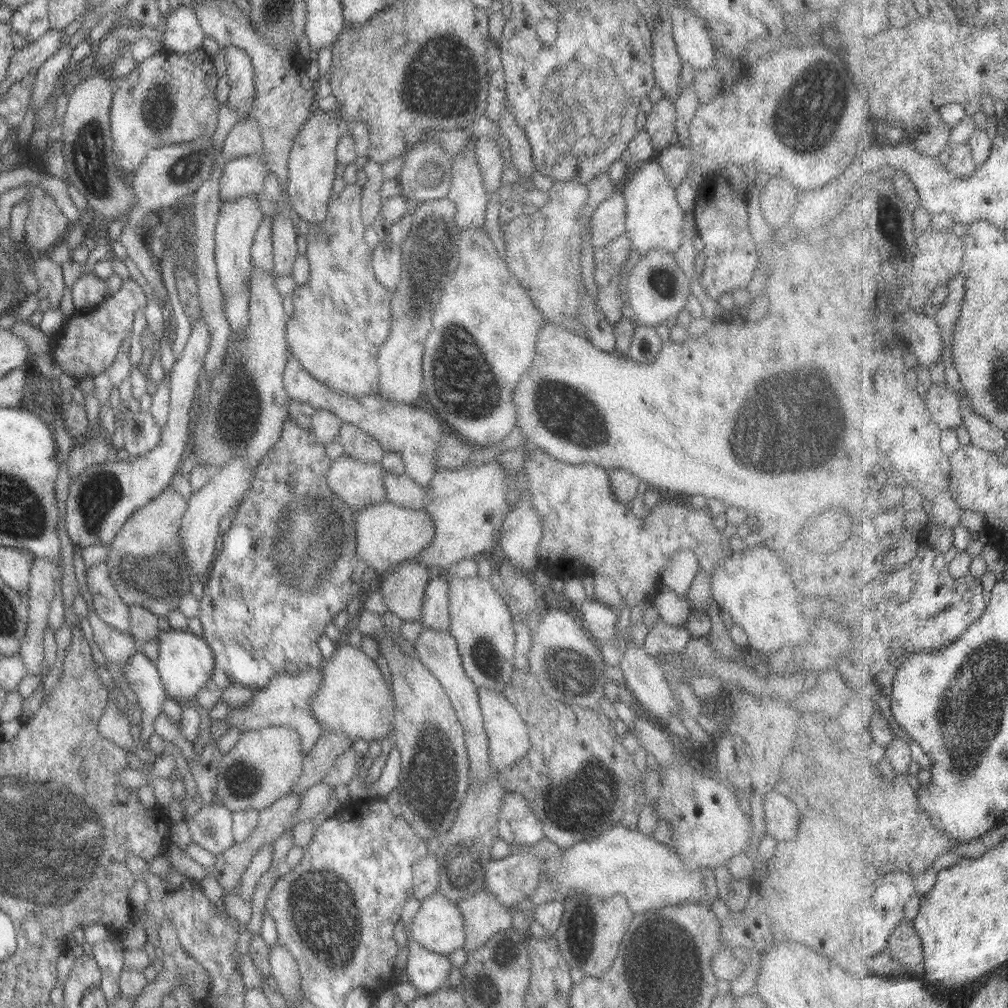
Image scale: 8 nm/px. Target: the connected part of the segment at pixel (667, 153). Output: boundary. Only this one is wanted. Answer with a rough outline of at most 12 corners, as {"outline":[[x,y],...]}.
{"outline":[[665,146],[654,159],[674,188],[686,179],[687,147]]}

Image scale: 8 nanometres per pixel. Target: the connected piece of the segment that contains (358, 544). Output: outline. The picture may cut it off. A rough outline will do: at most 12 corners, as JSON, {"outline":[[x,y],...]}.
{"outline":[[424,509],[354,512],[355,554],[378,577],[433,538]]}

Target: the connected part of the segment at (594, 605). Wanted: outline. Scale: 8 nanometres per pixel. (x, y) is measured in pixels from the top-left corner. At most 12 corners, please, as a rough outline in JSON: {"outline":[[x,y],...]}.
{"outline":[[597,601],[576,606],[578,619],[593,640],[616,635],[618,615]]}

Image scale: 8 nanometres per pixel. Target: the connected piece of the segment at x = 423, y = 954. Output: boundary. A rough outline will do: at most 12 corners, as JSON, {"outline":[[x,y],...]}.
{"outline":[[407,939],[405,974],[420,994],[447,984],[450,962]]}

